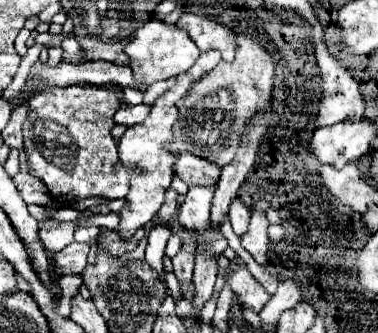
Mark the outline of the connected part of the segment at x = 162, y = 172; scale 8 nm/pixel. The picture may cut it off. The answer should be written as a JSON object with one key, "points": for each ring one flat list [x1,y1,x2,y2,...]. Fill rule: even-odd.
{"points":[[211,49,207,53,203,53,199,57,199,61,185,73,177,75,177,83,171,91,167,91,161,99,157,99,157,103,151,107,151,113,147,115,147,119,143,123,133,125,131,129,125,131,125,135,121,137,117,149,119,149,119,163,123,167,127,167,131,171,131,183,129,183,129,193,125,197,125,205,119,209,119,237,121,239,129,239,139,227,145,227,153,221,153,217,157,215,159,207,163,205,165,199,165,191,171,187,171,179,173,179,173,163,175,163,175,155,165,151,163,145,173,141,173,133,171,127,177,121,177,107,175,101,179,101,181,97,185,97,185,93,189,91,191,83,197,81,203,73,207,73,209,69,213,69,217,63,221,61,221,53],[137,169,143,169,145,173,139,175]]}

